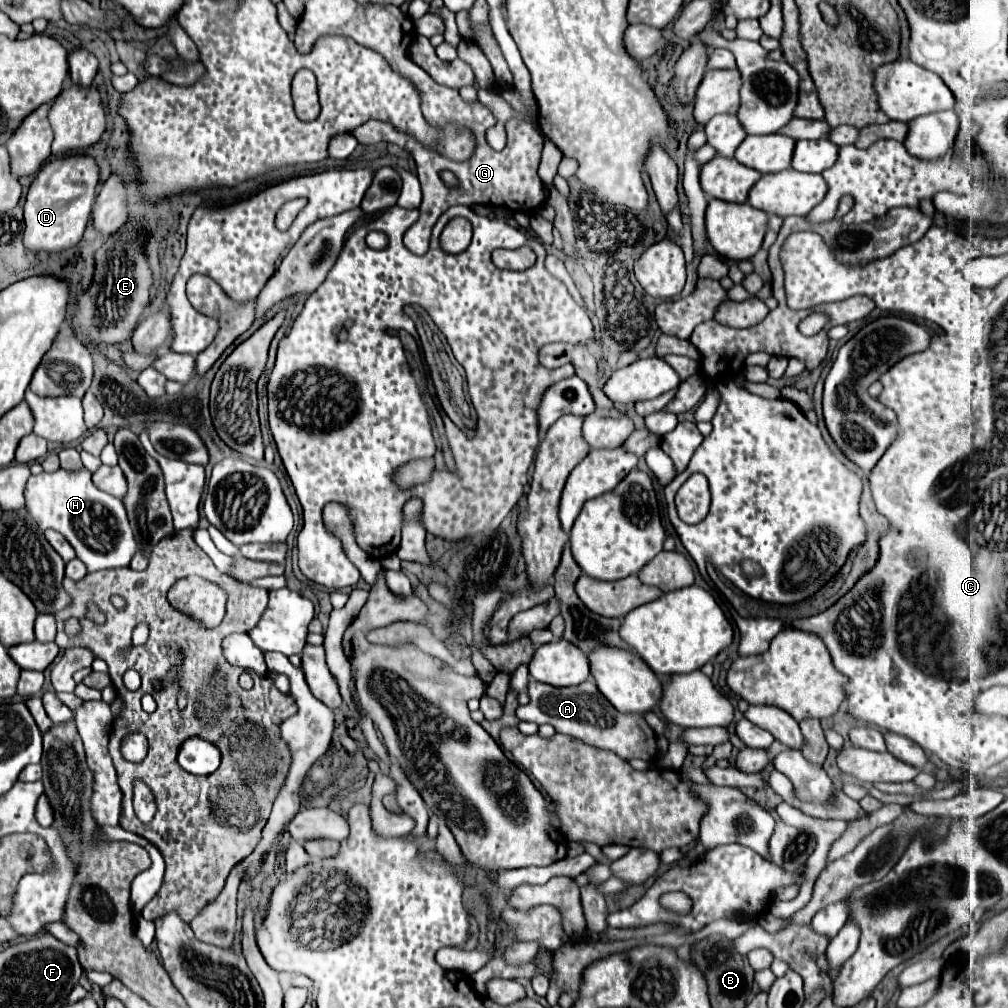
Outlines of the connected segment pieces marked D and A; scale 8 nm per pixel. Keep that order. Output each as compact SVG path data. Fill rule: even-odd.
M65 157L41 167L39 175L29 187L25 201L25 249L31 253L57 253L75 247L87 227L97 183L99 167L91 157Z
M535 679L529 681L529 697L531 701L523 707L517 707L519 721L533 721L537 725L549 723L557 733L565 733L577 737L593 747L607 749L617 753L623 759L649 759L657 757L657 737L653 729L641 715L621 715L613 711L613 705L597 691L593 679L583 681L575 687L553 687L539 683Z

